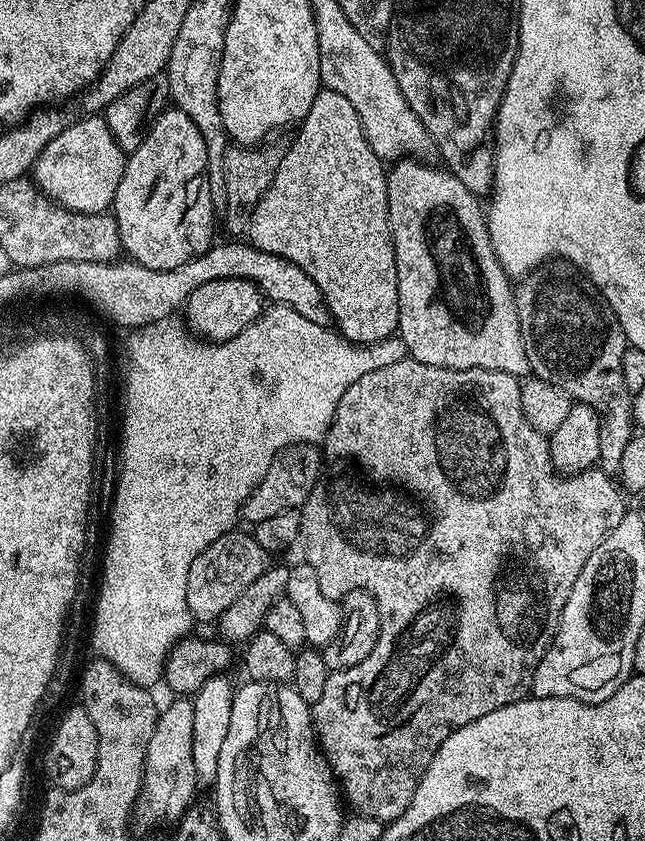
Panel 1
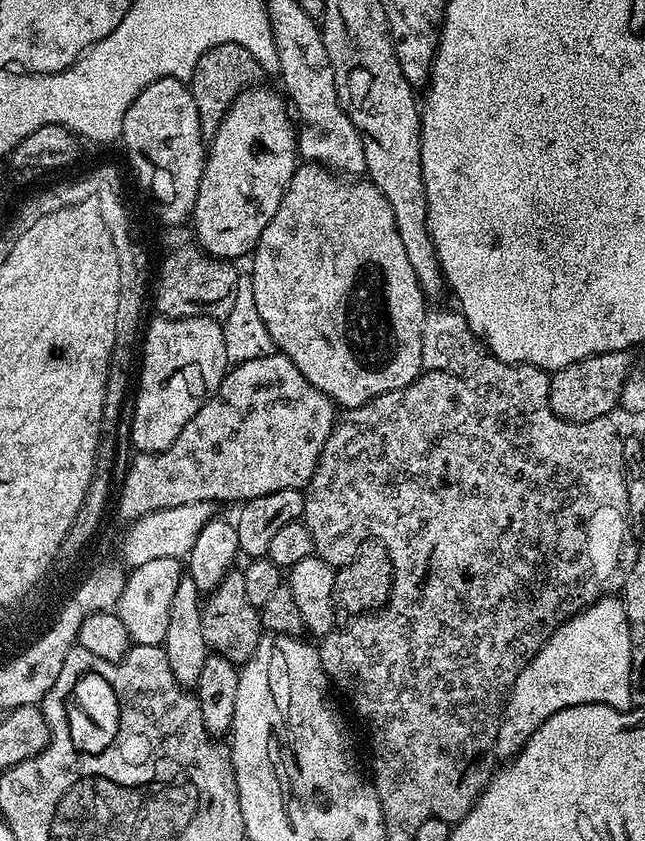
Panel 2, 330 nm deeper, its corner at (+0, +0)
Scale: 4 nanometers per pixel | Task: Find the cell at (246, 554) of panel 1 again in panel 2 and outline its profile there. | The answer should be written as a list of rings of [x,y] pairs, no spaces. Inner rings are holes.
[[[154,558],[154,562],[142,562],[142,566],[127,573],[120,595],[118,615],[131,636],[133,645],[163,645],[166,626],[170,626],[170,602],[174,602],[174,590],[178,590],[181,575],[181,561],[174,558]]]

